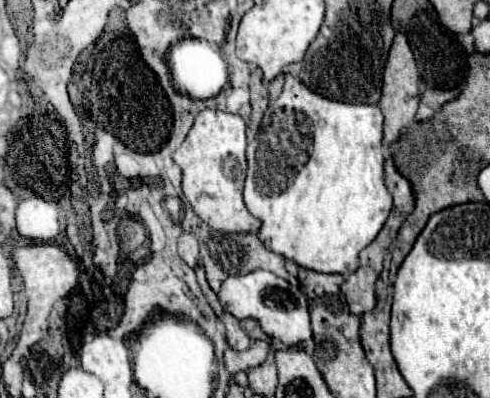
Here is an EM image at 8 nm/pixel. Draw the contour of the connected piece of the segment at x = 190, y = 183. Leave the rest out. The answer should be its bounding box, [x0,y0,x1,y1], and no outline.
[173,110,260,232]

